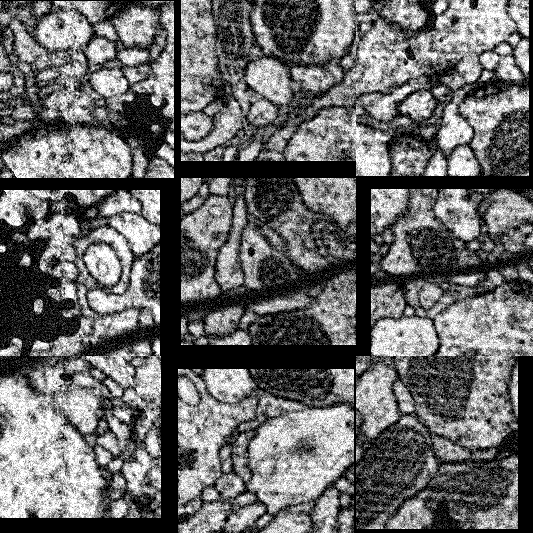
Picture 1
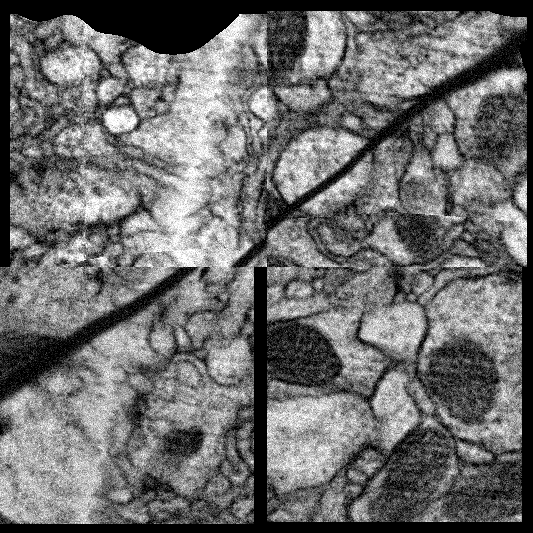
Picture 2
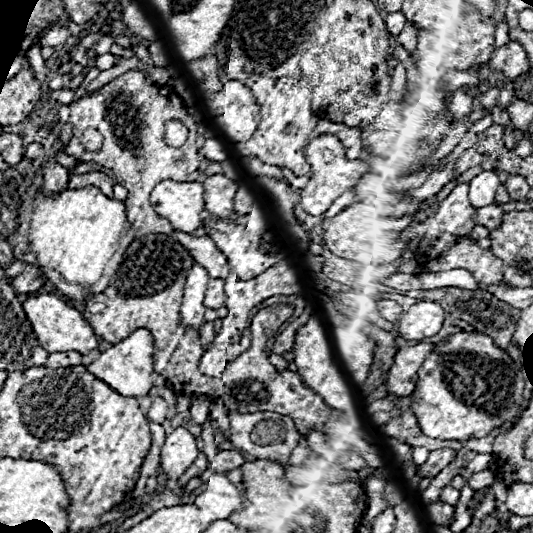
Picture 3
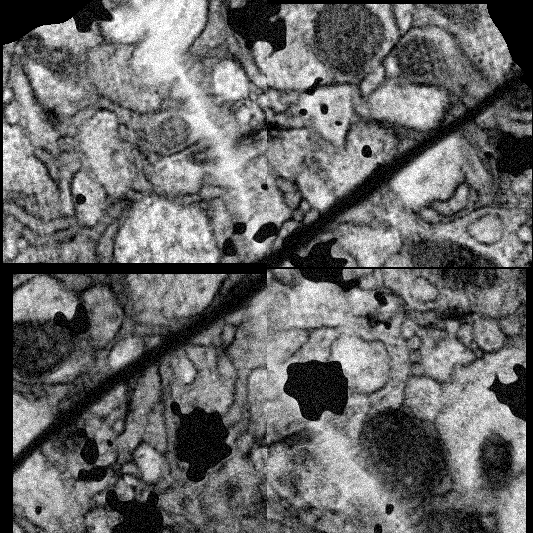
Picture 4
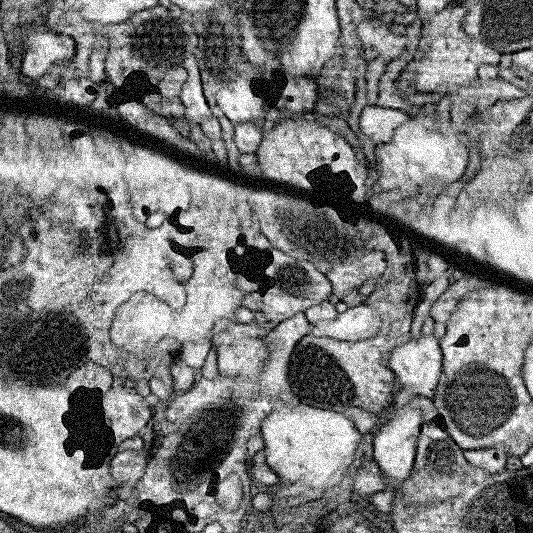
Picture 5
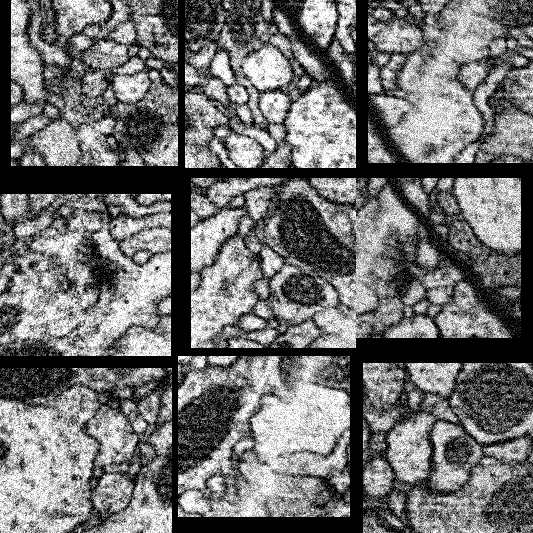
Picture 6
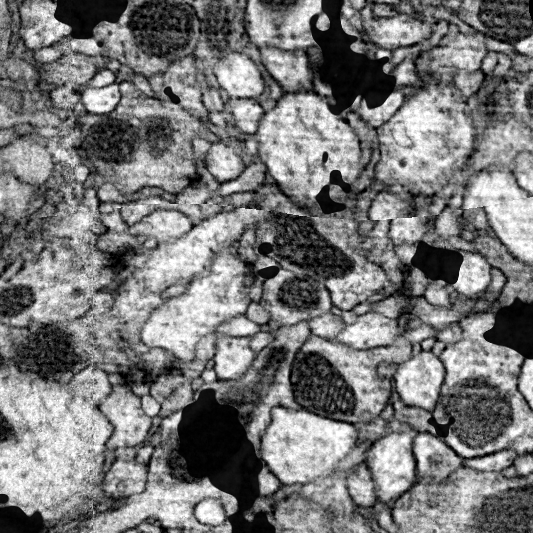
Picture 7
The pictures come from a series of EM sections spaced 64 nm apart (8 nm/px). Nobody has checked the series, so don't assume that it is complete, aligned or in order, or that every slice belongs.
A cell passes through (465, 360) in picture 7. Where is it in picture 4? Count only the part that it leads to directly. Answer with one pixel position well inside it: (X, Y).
(340, 34)

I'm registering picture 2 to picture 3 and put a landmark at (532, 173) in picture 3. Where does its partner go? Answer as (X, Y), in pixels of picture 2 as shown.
(86, 85)

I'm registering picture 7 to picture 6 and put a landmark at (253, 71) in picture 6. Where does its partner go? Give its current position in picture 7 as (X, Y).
(228, 81)

